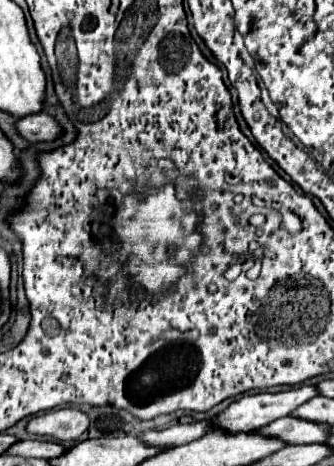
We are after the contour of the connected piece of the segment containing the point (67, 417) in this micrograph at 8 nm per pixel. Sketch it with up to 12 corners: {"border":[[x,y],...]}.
{"border":[[52,409],[30,417],[26,431],[60,443],[78,441],[88,415]]}

